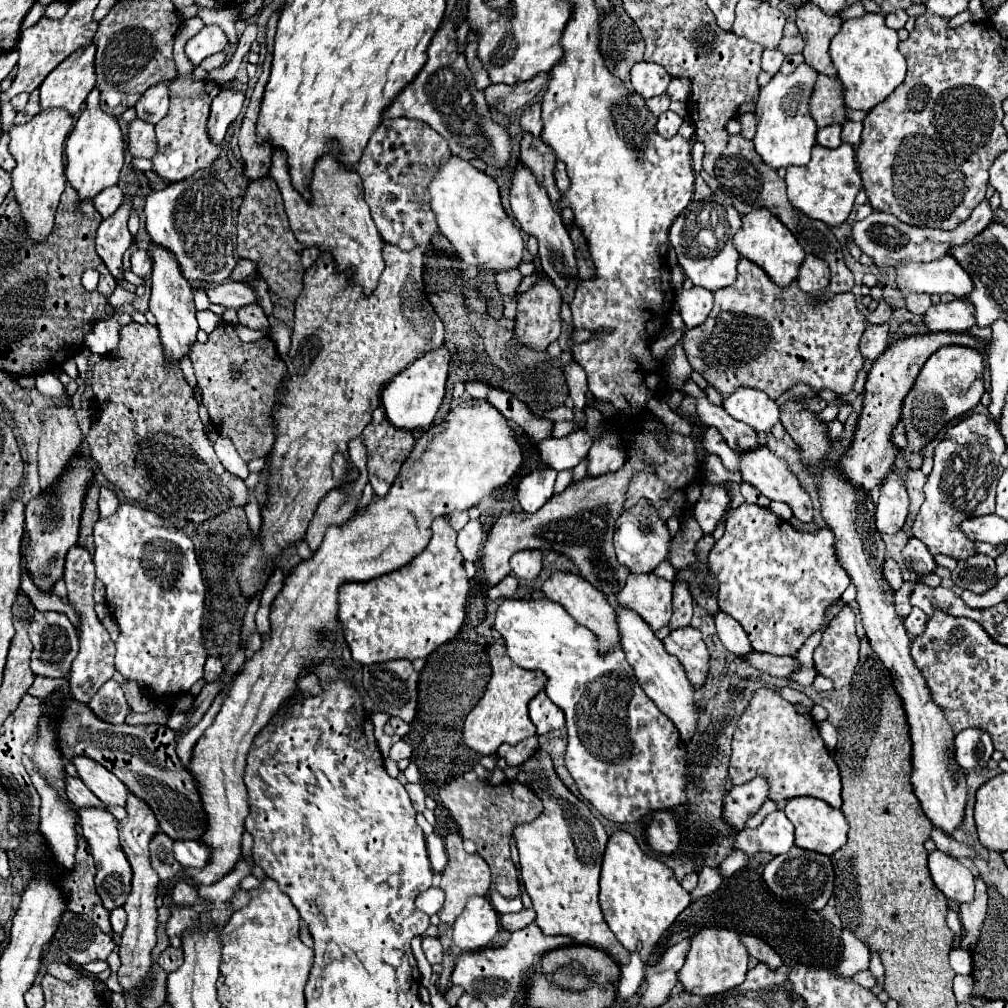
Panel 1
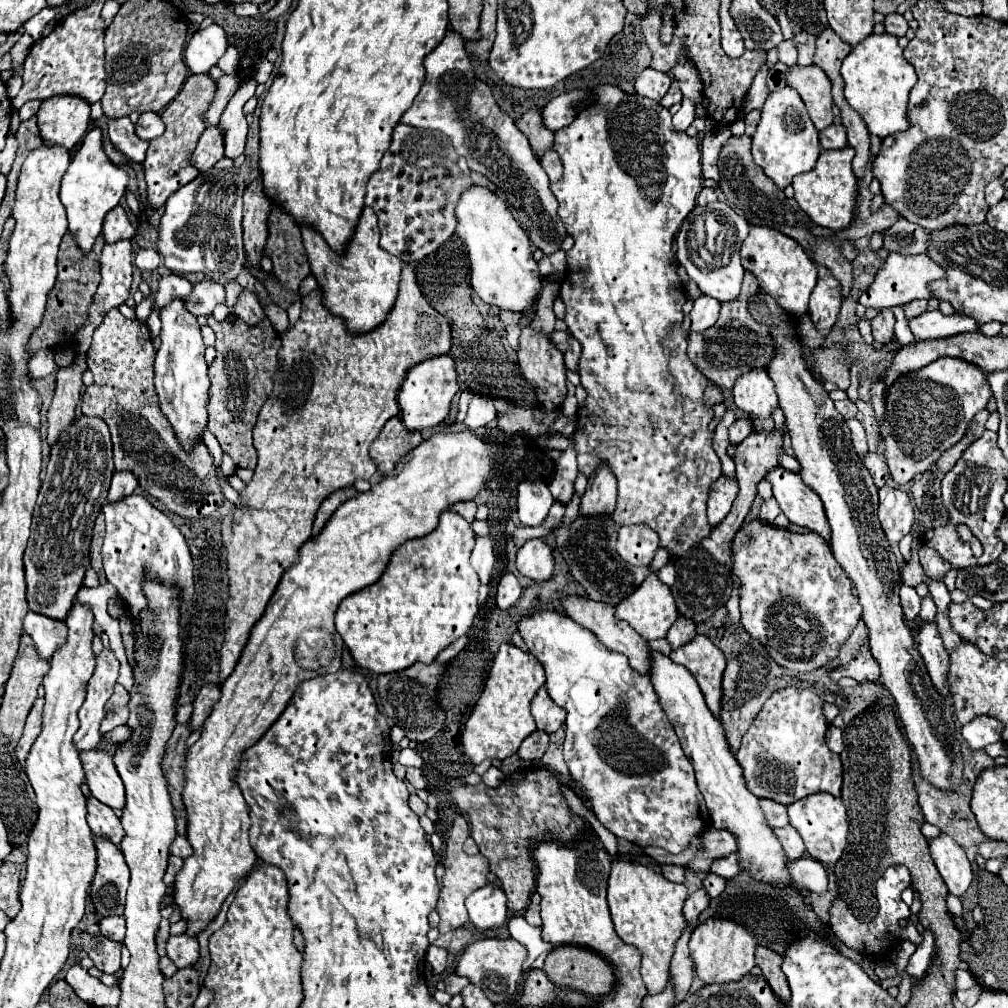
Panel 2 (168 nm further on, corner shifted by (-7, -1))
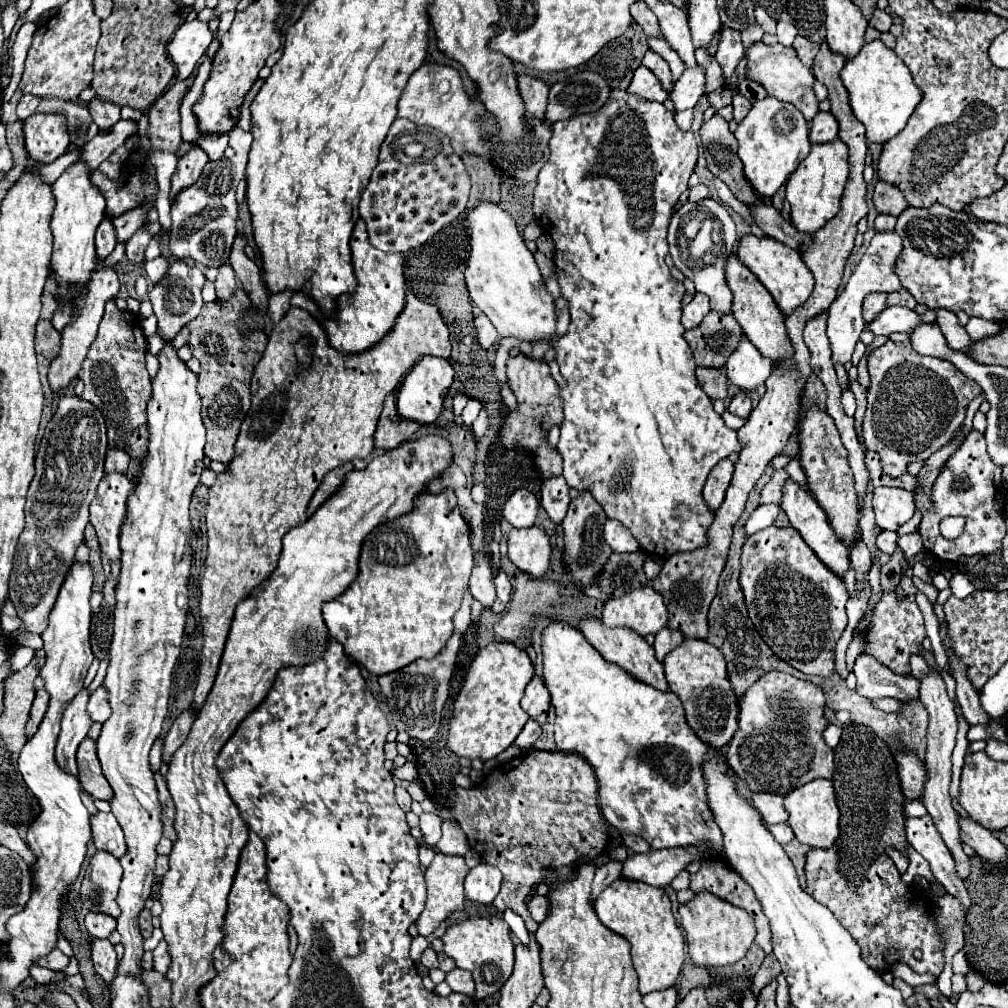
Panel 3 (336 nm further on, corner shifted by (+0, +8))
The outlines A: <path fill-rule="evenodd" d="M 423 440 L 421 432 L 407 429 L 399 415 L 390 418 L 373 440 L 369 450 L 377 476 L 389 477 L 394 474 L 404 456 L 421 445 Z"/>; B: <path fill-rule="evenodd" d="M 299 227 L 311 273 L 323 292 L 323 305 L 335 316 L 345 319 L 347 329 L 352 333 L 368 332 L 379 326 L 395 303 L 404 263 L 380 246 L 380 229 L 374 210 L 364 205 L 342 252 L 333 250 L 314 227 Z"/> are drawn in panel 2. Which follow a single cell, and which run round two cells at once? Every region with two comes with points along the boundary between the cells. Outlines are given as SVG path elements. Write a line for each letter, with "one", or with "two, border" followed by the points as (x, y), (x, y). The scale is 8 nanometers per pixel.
A: one
B: one

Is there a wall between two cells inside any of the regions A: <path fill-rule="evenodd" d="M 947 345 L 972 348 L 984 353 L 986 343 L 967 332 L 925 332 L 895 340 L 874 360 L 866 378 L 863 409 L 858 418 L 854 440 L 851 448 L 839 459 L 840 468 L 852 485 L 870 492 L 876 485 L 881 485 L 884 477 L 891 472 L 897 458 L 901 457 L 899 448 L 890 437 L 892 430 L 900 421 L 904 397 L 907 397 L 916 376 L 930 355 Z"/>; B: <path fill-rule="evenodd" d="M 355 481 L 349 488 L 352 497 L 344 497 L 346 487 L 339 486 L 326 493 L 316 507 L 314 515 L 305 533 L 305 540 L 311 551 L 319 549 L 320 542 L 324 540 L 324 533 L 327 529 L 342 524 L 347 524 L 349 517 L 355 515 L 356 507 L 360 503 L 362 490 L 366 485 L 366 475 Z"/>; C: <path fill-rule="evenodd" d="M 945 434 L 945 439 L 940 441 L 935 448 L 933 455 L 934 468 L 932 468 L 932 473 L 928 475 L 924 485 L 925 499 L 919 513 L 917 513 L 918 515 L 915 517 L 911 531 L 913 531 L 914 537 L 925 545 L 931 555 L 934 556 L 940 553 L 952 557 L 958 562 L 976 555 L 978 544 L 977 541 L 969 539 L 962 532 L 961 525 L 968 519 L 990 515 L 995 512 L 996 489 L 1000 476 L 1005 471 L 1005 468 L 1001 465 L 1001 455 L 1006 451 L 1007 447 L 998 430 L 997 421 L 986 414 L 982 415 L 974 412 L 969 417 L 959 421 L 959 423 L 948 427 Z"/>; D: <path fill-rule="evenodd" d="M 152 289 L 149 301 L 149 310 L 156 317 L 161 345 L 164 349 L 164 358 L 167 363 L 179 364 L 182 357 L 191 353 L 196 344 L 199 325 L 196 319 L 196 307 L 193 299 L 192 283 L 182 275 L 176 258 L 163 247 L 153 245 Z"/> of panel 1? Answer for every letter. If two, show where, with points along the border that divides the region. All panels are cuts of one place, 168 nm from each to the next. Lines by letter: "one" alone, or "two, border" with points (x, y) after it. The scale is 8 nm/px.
A: one
B: one
C: one
D: one

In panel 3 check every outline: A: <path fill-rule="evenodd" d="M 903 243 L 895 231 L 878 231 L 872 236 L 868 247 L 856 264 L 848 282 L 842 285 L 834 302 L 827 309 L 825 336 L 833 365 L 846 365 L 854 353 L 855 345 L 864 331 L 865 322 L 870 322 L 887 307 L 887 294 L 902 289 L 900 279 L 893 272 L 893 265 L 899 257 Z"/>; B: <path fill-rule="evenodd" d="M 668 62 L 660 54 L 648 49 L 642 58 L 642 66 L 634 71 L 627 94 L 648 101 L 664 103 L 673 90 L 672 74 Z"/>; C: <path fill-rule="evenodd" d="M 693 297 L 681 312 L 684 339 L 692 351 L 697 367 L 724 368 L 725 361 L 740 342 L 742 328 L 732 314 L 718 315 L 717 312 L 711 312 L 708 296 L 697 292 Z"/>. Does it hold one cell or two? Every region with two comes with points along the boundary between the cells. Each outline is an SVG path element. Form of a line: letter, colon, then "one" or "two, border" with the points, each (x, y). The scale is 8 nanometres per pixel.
A: two, border (886, 294), (881, 291), (871, 292), (863, 300), (861, 315), (864, 322)
B: two, border (642, 65), (657, 78), (668, 92)
C: two, border (711, 312), (696, 326), (685, 330)

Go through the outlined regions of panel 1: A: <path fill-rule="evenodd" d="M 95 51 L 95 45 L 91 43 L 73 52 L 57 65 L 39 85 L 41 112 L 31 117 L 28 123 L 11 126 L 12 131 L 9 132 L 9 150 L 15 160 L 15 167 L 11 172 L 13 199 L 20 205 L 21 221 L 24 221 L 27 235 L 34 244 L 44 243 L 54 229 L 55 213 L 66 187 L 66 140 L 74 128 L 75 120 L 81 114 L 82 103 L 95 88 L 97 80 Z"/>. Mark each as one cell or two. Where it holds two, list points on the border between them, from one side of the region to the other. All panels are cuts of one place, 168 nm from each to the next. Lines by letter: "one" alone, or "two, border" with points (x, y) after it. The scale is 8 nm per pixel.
A: two, border (41, 111), (51, 108), (63, 108), (76, 118)

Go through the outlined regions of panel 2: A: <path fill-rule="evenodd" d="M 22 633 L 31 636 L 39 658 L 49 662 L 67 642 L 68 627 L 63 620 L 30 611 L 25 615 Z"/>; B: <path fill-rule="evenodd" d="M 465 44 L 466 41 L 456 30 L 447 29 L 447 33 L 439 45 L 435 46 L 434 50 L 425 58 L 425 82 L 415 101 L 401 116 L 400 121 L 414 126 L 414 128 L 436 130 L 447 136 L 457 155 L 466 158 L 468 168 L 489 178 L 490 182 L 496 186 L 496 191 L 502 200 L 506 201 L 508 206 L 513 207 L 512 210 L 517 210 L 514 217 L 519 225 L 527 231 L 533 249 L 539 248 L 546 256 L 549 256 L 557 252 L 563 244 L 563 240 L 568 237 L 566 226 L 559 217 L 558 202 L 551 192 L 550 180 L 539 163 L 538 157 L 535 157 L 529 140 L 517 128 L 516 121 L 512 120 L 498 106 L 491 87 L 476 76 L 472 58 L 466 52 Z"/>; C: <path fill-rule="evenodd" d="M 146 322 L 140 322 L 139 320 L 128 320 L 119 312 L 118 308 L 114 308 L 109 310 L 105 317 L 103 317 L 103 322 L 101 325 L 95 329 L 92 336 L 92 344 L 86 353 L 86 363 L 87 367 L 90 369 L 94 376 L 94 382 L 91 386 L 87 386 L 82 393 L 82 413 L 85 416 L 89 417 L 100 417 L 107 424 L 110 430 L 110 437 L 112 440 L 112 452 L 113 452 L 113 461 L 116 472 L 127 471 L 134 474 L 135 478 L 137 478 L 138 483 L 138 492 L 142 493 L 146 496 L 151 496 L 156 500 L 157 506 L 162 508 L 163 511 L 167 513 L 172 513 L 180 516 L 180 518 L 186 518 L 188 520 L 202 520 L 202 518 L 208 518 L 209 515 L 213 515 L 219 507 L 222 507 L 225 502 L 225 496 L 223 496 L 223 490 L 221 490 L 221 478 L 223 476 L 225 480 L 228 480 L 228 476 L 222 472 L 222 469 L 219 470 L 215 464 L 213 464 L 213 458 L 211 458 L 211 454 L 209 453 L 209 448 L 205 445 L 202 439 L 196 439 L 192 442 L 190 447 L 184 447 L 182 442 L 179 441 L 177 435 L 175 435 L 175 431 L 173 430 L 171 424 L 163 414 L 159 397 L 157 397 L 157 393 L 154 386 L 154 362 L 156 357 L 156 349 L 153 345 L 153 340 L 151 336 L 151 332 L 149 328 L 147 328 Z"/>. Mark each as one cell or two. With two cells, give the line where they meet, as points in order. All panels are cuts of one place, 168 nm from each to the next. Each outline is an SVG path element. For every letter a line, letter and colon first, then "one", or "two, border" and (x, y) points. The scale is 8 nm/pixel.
A: one
B: one
C: one

